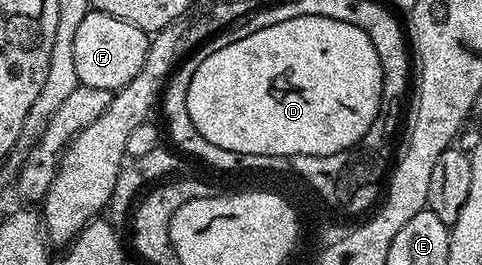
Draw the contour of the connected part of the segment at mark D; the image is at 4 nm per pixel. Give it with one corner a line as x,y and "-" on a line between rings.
299,16
214,50
194,70
186,109
206,142
236,151
239,156
329,156
354,147
370,130
380,112
383,81
378,50
358,26
334,18

